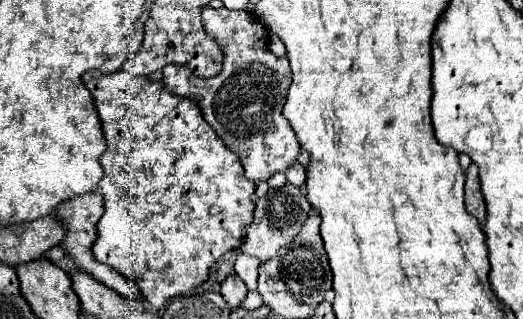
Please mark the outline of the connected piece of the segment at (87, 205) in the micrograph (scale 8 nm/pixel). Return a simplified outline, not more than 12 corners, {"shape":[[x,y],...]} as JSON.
{"shape":[[102,196],[62,202],[60,242],[78,270],[124,298],[140,298],[134,282],[96,262],[92,246],[102,218]]}

